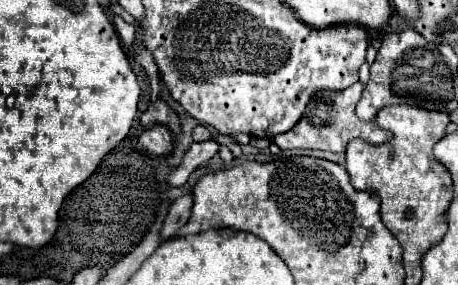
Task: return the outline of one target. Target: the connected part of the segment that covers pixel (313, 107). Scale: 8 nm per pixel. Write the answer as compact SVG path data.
M355 83L355 85L351 85L349 89L345 89L341 93L319 93L309 103L309 109L305 111L305 117L301 117L301 121L291 131L273 137L273 141L281 149L305 147L305 149L325 149L325 151L335 151L335 153L343 153L345 145L355 137L361 137L363 141L367 141L371 145L381 145L385 141L389 141L393 137L391 131L381 129L373 121L361 121L355 115L355 105L361 99L361 91L363 91L363 85Z

